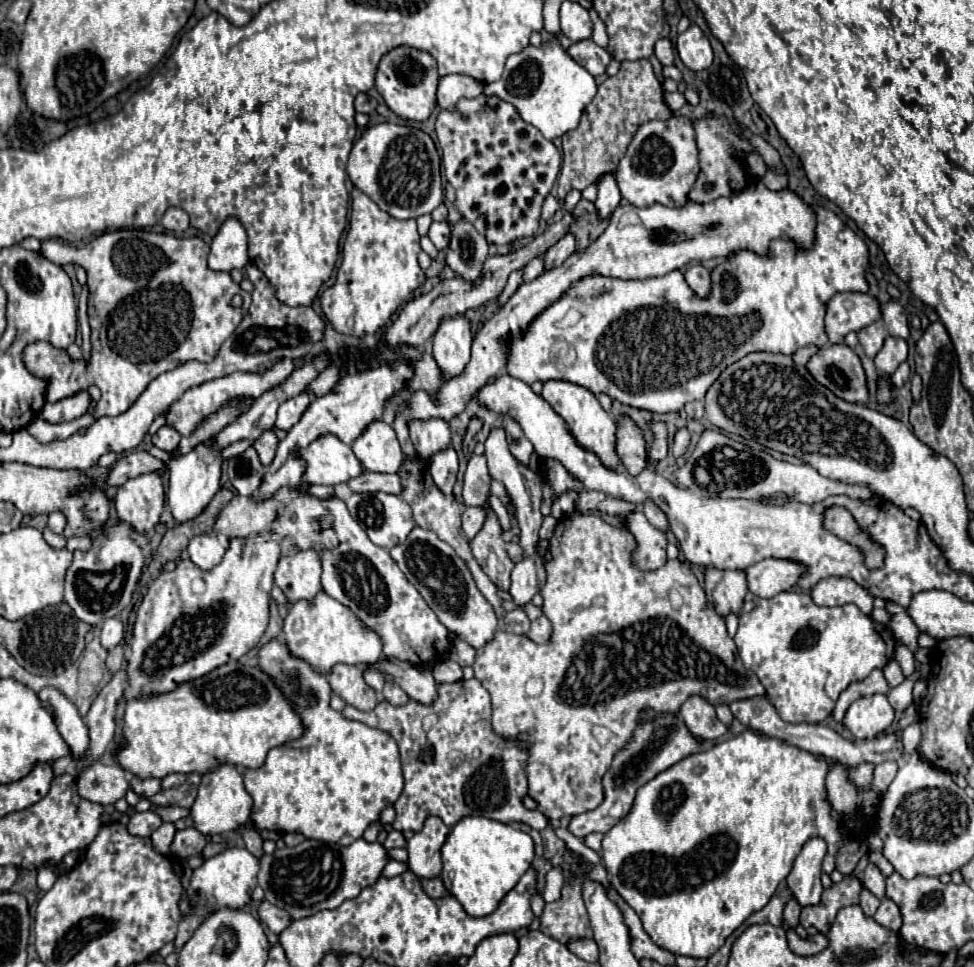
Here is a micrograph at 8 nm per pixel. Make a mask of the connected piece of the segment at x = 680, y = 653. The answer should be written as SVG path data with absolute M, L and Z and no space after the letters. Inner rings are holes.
M574 511L576 515L568 515L564 519L558 521L556 531L550 539L550 553L552 553L552 561L546 565L546 585L542 587L544 615L548 617L552 623L552 639L546 645L538 645L534 641L530 641L528 637L518 637L512 635L508 631L498 631L496 637L480 647L476 651L476 661L474 661L474 673L476 679L488 689L488 693L492 695L492 729L496 735L510 739L510 741L526 741L528 743L528 761L526 761L526 775L528 775L528 795L538 803L538 809L546 815L546 819L550 821L558 821L562 817L574 817L580 815L584 811L592 811L596 809L602 799L604 799L604 791L602 791L602 777L608 771L614 755L626 745L626 741L632 737L632 731L636 727L636 719L638 713L644 707L652 707L654 711L670 711L670 713L678 713L682 703L690 697L690 695L698 695L704 693L702 697L706 697L706 701L710 701L712 705L720 705L720 703L734 703L740 699L752 699L758 695L766 695L764 685L760 683L760 679L754 673L746 673L738 653L736 653L736 645L734 639L728 635L726 631L726 623L724 617L720 617L714 609L714 605L706 599L704 589L700 587L698 579L694 577L694 573L690 571L690 563L688 561L668 561L664 567L656 569L656 571L640 571L632 565L630 561L630 553L634 551L634 537L626 531L626 527L614 527L608 525L606 521L602 521L600 515L582 515L580 511ZM670 589L676 589L684 603L680 609L672 607L670 603Z

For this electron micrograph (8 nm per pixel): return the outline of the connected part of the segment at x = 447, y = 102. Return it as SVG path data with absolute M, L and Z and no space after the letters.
M444 75L438 81L438 105L444 109L452 109L458 99L468 97L474 99L482 93L482 83L474 77L464 75Z

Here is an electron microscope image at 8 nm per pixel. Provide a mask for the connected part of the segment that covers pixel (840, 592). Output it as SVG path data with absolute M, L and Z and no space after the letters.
M828 577L822 579L812 591L810 591L812 599L818 605L826 605L826 607L836 607L836 605L846 605L852 603L856 605L862 613L870 615L872 613L872 603L874 597L860 587L856 581L852 579L840 579L840 577Z

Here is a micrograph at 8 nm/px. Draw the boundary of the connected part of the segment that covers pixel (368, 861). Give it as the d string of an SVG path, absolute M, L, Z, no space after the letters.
M306 839L296 847L276 849L272 855L264 855L260 859L258 885L264 889L266 901L284 909L292 919L302 919L354 899L364 887L376 883L386 861L386 849L380 843L356 839L352 845L340 847L336 843Z

